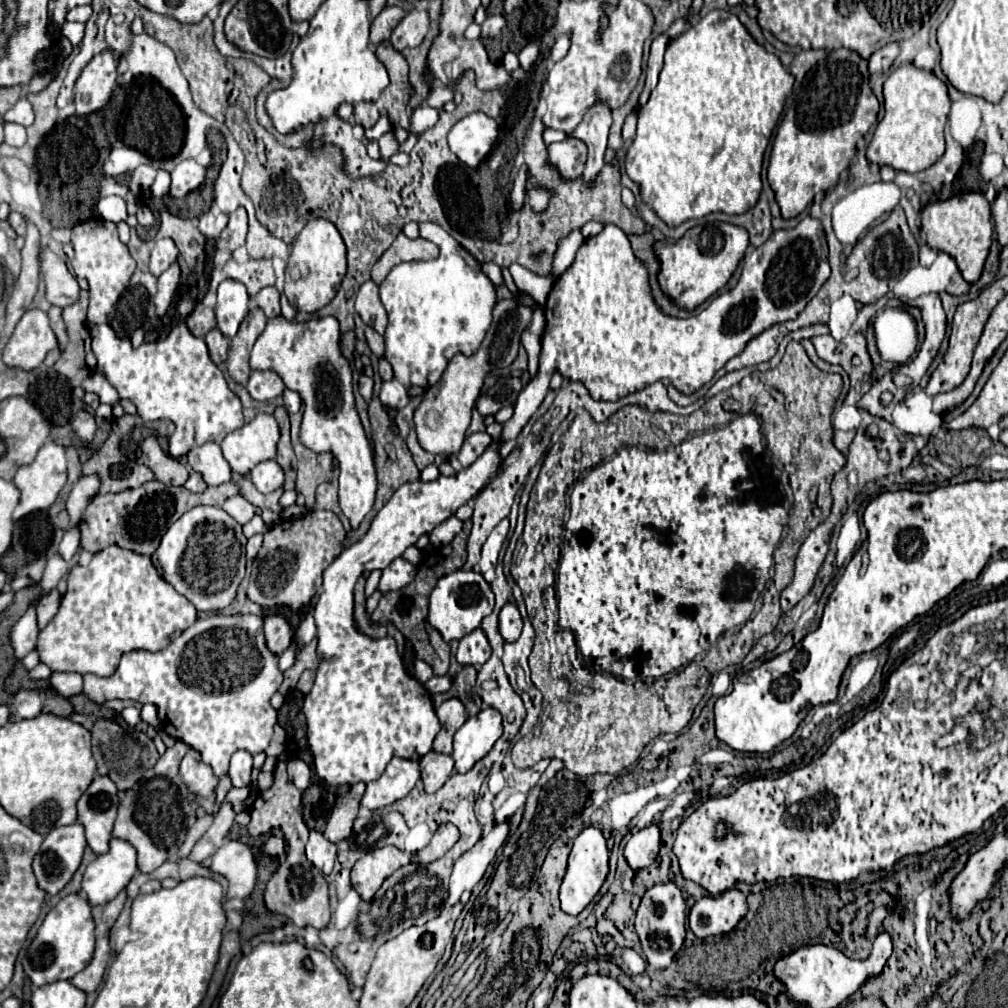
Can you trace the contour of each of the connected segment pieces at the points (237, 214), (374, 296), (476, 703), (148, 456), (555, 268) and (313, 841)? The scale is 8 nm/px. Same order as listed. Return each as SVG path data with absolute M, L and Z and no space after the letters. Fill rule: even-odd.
M240 207L230 215L230 221L226 229L220 235L218 247L224 249L226 253L232 253L234 249L242 247L246 241L246 231L248 231L248 221L246 221L246 211Z
M366 281L356 295L356 313L366 325L370 325L376 333L384 333L388 319L386 309L378 295L378 285L374 281Z
M464 667L452 683L452 689L444 693L444 699L456 697L464 703L468 715L476 715L482 711L482 701L476 693L476 669L474 667Z
M146 437L142 443L142 461L148 465L156 479L168 485L184 485L188 479L188 469L180 465L174 457L164 453L156 437Z
M576 229L576 233L570 233L568 237L564 237L564 241L560 241L560 245L558 245L556 253L554 253L552 269L550 269L554 279L558 279L574 263L576 251L582 245L582 241L584 241L584 237L582 237L582 233L578 229Z
M310 831L310 839L306 843L306 857L312 861L324 875L328 875L336 861L336 845L328 841L320 831Z

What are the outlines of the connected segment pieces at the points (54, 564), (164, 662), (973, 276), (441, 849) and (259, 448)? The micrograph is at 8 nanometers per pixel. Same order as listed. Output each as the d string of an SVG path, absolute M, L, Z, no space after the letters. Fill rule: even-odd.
M54 555L48 559L48 565L44 569L44 577L40 581L40 587L42 587L42 593L50 591L52 587L58 585L58 581L68 573L68 565L66 561L60 557L60 555Z
M210 615L206 619L198 619L176 641L172 641L166 649L162 649L158 653L150 653L150 651L130 651L130 653L126 653L112 677L102 679L102 677L86 673L84 675L84 693L98 705L102 705L108 699L132 699L132 701L138 701L138 703L154 703L158 707L158 717L160 717L160 723L162 723L164 731L170 737L174 737L178 741L184 741L192 749L200 751L202 761L214 769L216 777L222 777L222 775L228 773L228 763L230 763L230 757L232 757L234 751L246 749L252 755L256 755L258 751L264 751L268 747L268 743L272 739L272 705L270 705L270 697L276 693L280 683L282 683L282 673L278 669L278 657L272 655L268 651L266 643L264 643L264 631L262 631L262 619L260 617L256 617L256 615L230 615L230 617L226 617L226 615Z
M966 193L962 197L950 197L946 201L926 203L920 221L922 231L926 233L926 243L936 251L944 251L954 257L964 281L976 283L980 279L994 235L990 203L986 201L986 197L982 193Z
M442 825L442 827L438 827L438 831L434 833L430 845L426 845L422 851L416 853L414 861L428 865L428 863L444 857L446 851L452 849L452 845L454 845L456 841L458 841L458 829L456 829L454 825Z
M258 413L250 423L226 435L222 441L224 459L230 463L232 471L246 475L258 463L276 457L278 437L280 429L274 415Z

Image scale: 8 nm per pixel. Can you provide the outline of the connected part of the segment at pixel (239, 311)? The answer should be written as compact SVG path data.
M222 281L218 287L216 321L218 329L232 339L240 327L240 321L248 315L248 293L238 281Z

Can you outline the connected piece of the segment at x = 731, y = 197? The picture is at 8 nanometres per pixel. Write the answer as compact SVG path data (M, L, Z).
M710 11L684 31L666 49L658 85L638 113L636 137L626 151L626 173L640 187L644 203L670 227L714 211L748 211L760 197L764 151L792 85L794 77L780 59L760 47L730 11Z

